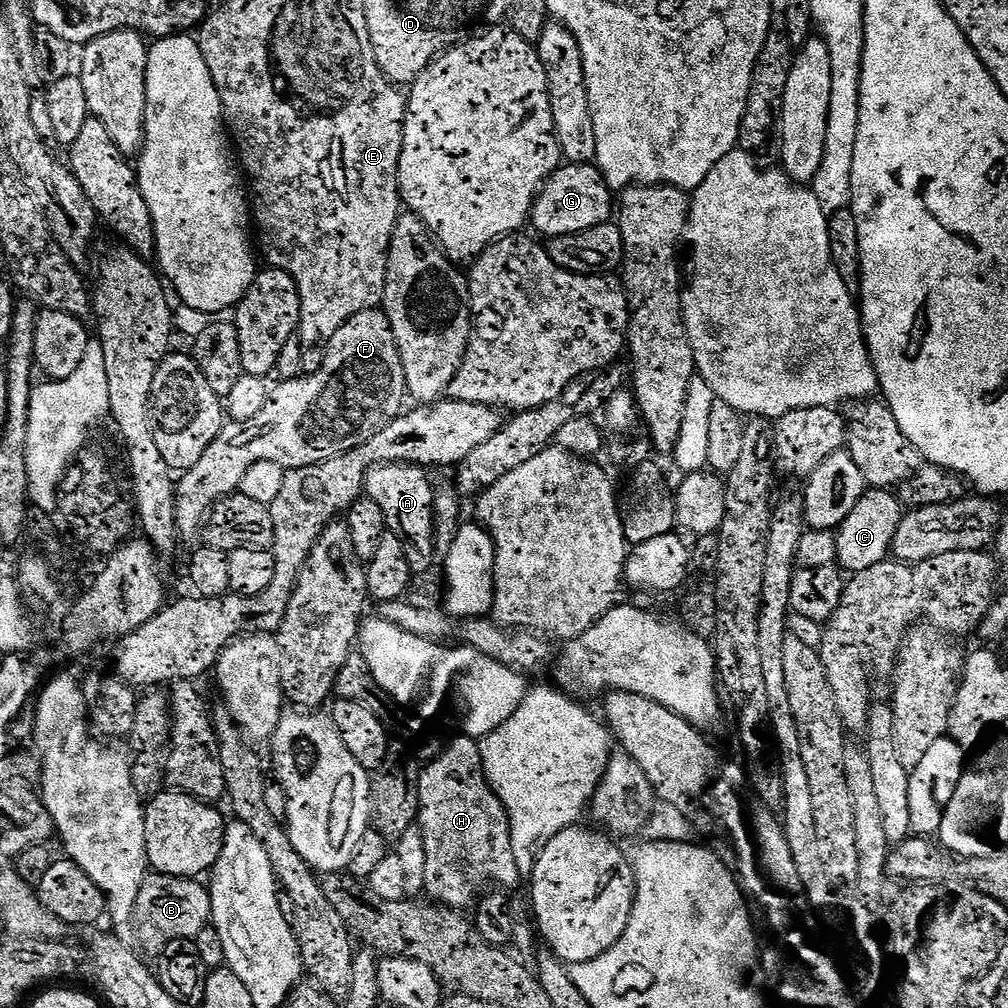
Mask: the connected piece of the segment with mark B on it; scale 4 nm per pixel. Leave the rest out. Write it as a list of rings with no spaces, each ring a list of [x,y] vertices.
[[[149,875],[138,890],[136,903],[136,940],[153,958],[159,958],[174,942],[197,939],[196,935],[209,927],[212,919],[212,894],[196,878]]]

